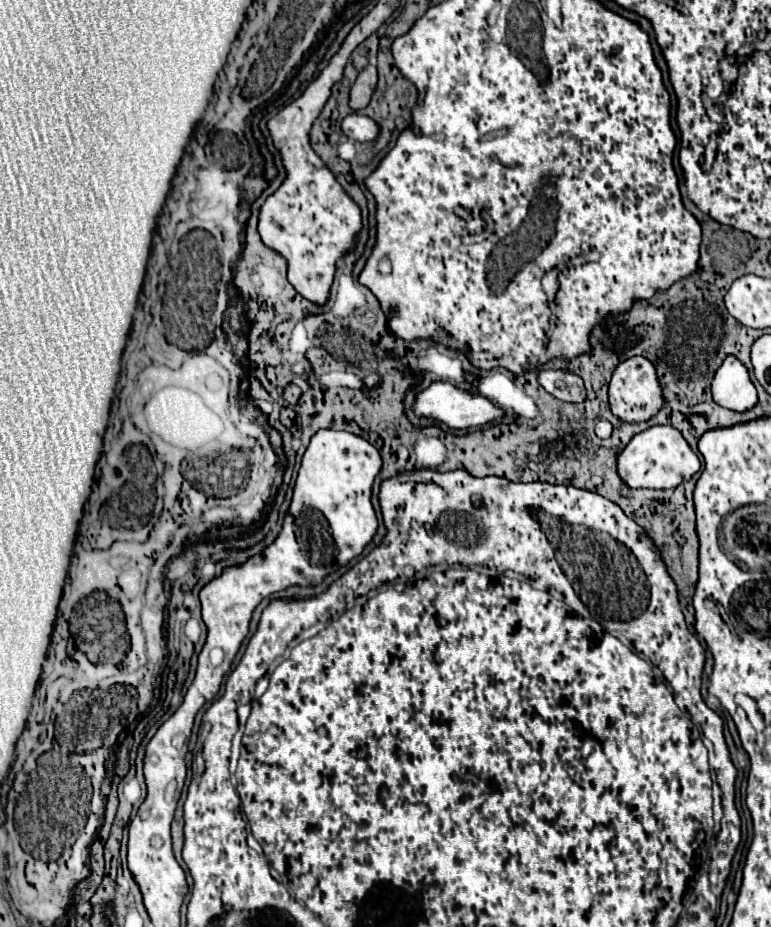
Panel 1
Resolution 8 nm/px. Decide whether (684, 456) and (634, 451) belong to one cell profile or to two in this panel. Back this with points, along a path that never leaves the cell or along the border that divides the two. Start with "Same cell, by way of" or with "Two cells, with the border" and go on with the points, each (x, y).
Same cell, by way of (673, 462)

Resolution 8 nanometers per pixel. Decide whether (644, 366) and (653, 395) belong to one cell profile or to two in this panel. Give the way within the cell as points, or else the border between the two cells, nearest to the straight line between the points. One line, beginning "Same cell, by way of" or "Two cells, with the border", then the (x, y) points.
Same cell, by way of (651, 380)

